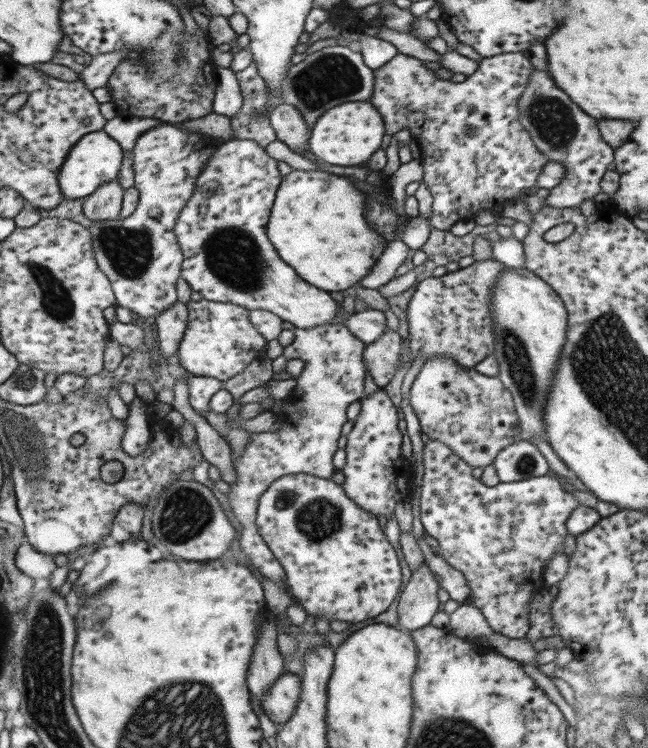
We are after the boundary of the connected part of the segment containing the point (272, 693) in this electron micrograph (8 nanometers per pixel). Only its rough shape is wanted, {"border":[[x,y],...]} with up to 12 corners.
{"border":[[283,671],[262,698],[278,725],[290,720],[302,694],[300,675]]}

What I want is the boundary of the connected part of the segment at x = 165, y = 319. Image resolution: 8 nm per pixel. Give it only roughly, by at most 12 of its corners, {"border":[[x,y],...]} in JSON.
{"border":[[187,304],[156,317],[165,359],[177,354],[188,327]]}

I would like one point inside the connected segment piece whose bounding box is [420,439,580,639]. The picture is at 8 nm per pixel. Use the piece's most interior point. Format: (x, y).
(501, 537)

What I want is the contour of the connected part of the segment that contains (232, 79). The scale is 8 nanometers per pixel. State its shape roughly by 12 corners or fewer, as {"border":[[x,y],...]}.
{"border":[[218,67],[212,110],[234,120],[242,95],[235,72]]}

